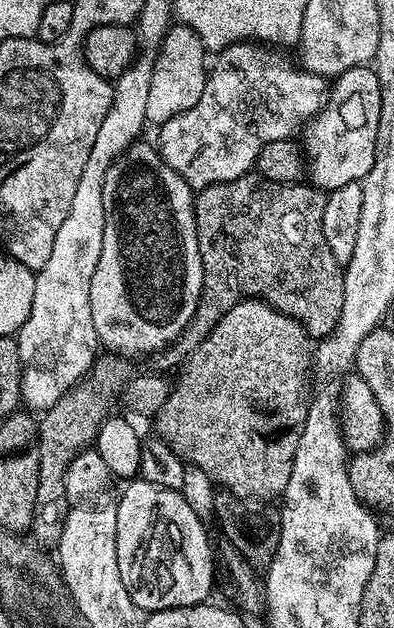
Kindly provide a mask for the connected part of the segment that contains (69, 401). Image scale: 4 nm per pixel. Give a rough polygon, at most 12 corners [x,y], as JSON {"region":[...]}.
{"region":[[98,354],[37,419],[39,493],[31,535],[56,548],[65,470],[96,440],[130,360]]}

